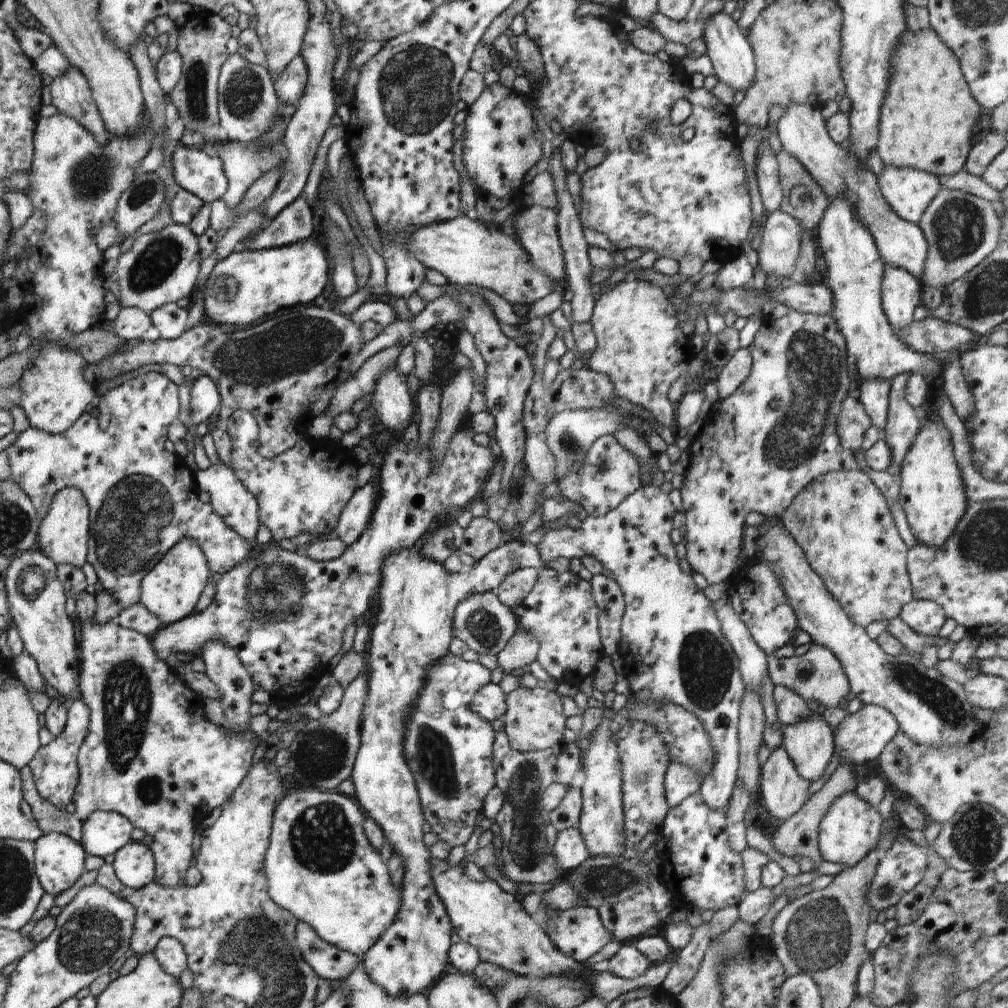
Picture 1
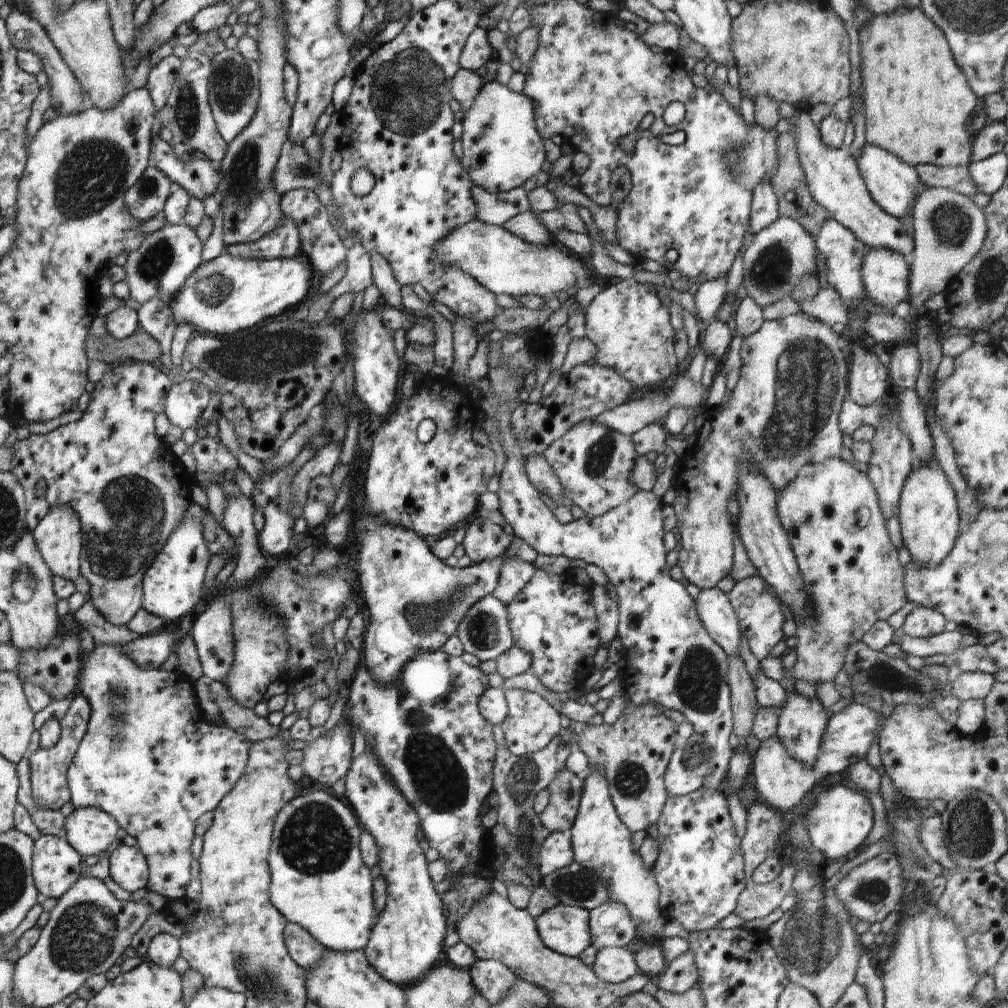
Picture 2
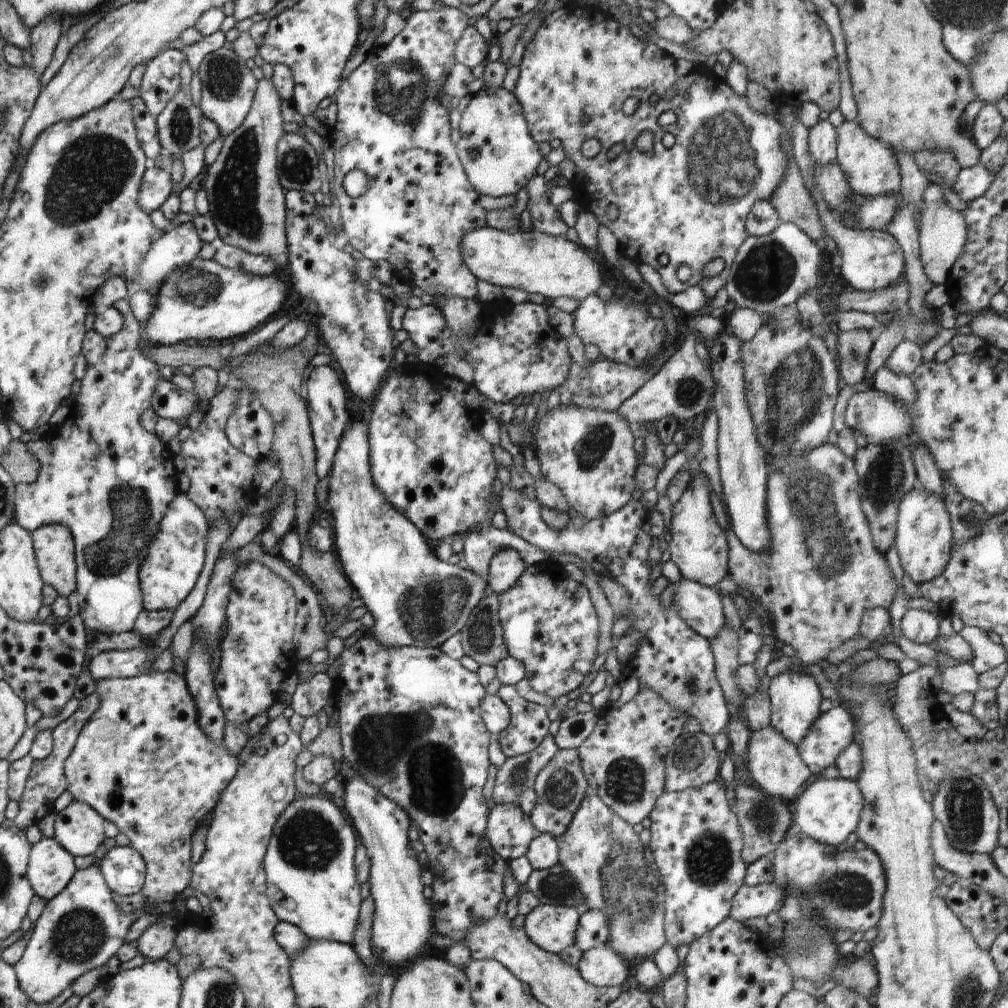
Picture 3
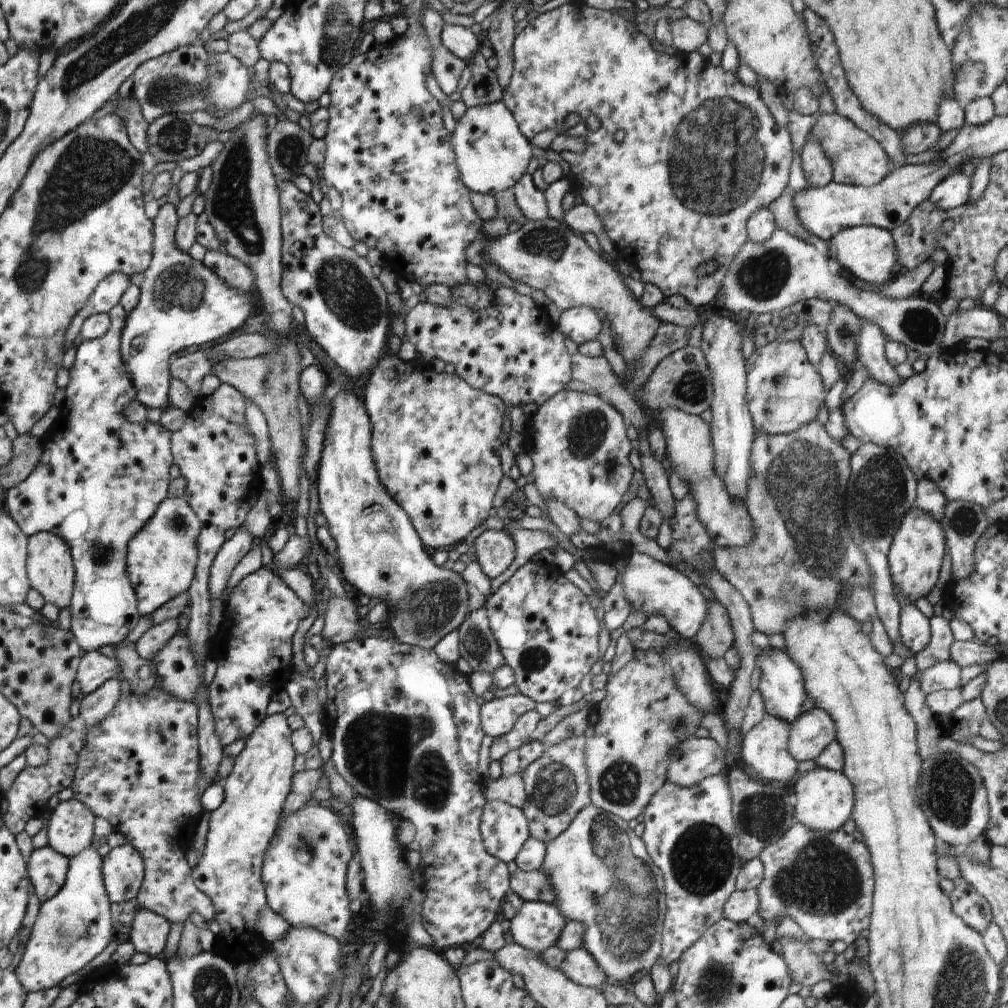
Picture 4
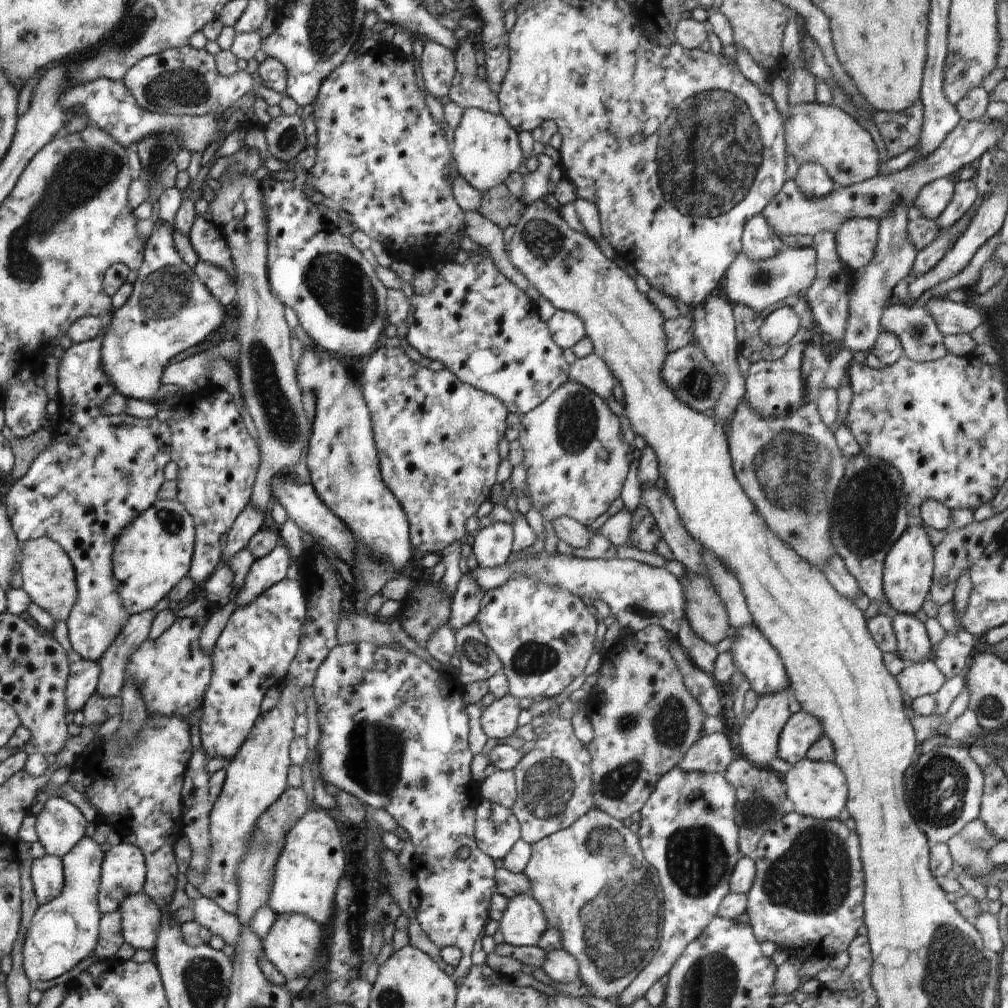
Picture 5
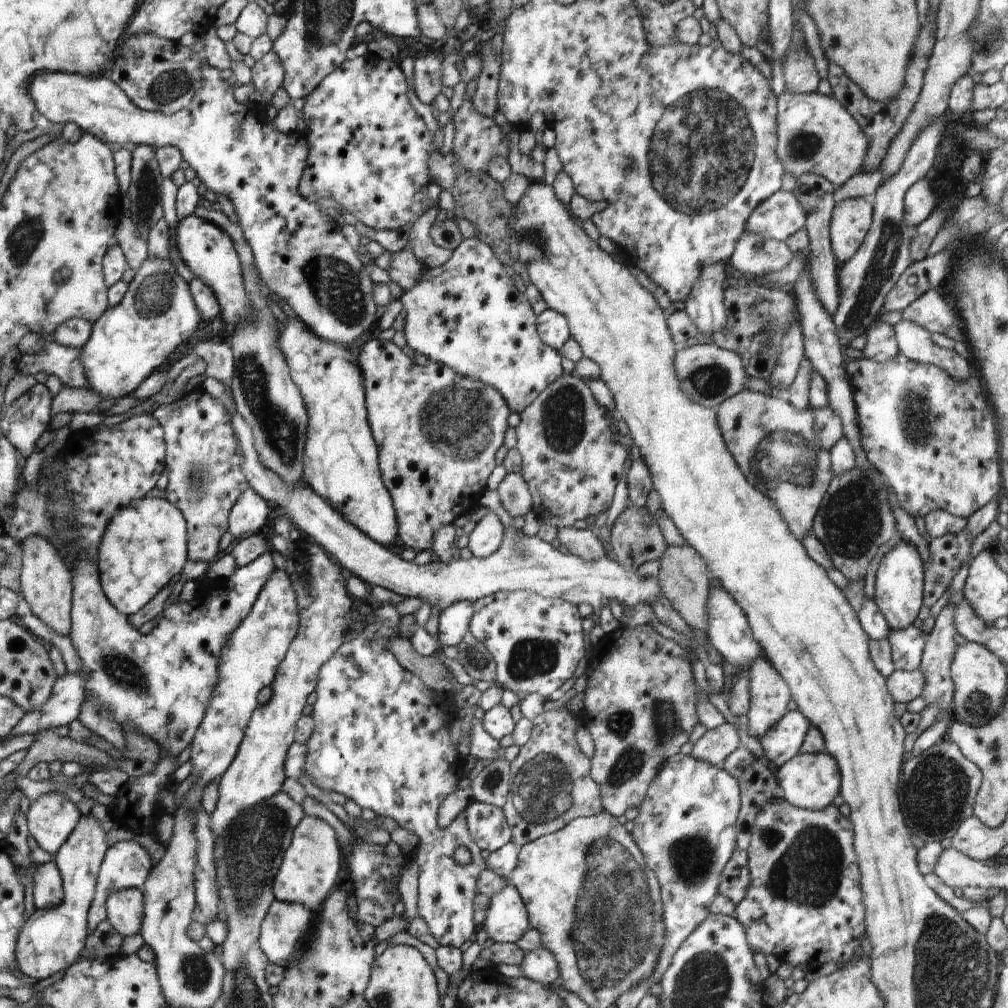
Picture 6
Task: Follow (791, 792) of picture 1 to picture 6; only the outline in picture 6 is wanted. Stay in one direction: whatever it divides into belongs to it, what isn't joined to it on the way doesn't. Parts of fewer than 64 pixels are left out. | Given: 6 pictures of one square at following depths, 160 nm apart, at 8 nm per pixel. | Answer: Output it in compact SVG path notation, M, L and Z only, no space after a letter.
M756 658L747 670L750 692L748 734L759 742L787 712L791 695L782 676L765 658Z

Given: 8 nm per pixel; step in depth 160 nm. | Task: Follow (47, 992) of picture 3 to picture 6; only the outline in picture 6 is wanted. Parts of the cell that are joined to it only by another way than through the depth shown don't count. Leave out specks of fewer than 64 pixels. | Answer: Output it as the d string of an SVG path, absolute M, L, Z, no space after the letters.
M88 811L54 858L64 882L62 904L46 910L36 909L22 928L21 938L18 940L17 962L18 968L26 977L35 978L38 982L50 978L60 970L70 968L85 951L86 938L89 936L89 910L96 898L97 876L106 850L106 834L100 822L92 818Z

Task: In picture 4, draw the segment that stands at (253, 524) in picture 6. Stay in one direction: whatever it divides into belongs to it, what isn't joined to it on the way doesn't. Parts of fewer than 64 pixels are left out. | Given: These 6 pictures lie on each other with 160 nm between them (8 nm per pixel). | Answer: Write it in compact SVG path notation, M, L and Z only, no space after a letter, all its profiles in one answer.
M237 528L234 535L226 540L220 554L213 560L210 573L209 593L210 598L224 598L223 592L234 567L248 554L254 546L254 537L245 528Z

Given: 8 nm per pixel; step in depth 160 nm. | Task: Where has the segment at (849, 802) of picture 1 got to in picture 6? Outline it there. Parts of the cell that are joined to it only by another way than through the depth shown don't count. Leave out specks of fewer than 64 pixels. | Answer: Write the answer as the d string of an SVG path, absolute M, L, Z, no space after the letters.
M820 752L820 754L799 753L785 764L775 768L775 771L778 787L782 790L782 799L797 808L810 811L824 810L840 794L840 768L838 768L836 760L827 752Z

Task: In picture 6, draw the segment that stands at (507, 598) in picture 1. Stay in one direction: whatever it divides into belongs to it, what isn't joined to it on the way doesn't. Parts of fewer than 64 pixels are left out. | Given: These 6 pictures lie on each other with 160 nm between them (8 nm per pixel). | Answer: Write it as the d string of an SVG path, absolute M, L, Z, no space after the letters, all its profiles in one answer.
M488 509L486 516L474 526L470 534L468 548L472 551L473 557L488 558L500 548L502 538L504 538L504 524L500 522L498 516Z

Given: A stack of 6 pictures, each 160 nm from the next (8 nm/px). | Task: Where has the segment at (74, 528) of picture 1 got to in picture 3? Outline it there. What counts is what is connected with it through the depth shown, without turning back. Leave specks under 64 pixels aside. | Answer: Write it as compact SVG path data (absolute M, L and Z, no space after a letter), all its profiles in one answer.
M53 524L32 532L41 579L60 596L77 590L76 541L67 526Z

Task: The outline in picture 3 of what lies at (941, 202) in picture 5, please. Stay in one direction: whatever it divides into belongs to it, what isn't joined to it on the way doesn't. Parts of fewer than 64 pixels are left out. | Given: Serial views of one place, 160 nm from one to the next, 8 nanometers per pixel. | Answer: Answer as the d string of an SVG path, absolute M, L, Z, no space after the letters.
M980 162L974 167L961 168L951 186L951 191L962 200L972 202L975 198L983 195L983 192L993 181L993 176Z

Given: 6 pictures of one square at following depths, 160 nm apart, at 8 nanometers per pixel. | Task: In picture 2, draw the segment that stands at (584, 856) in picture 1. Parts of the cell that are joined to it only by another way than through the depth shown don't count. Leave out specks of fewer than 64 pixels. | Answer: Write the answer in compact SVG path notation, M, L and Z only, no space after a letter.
M551 832L542 841L537 859L537 868L542 875L564 868L574 861L570 833Z

